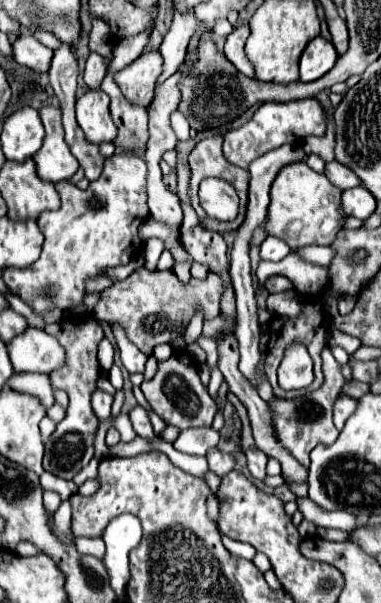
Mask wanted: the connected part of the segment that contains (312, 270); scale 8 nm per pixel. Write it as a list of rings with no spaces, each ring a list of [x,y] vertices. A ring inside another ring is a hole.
[[[290,252],[286,258],[282,258],[278,262],[262,260],[256,270],[258,284],[264,286],[266,278],[270,278],[274,274],[282,274],[282,276],[290,278],[294,282],[296,292],[300,292],[304,296],[316,296],[326,288],[326,284],[330,280],[330,266],[312,264],[312,262],[304,260],[300,254]]]

